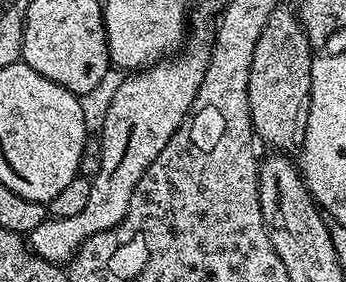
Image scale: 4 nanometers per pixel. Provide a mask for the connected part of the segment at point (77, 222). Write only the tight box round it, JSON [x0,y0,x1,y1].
[28,18,212,265]

